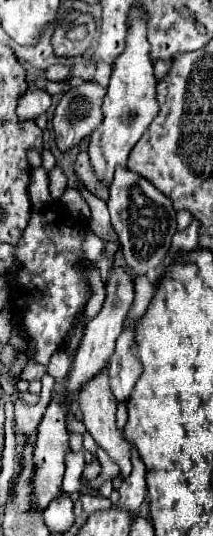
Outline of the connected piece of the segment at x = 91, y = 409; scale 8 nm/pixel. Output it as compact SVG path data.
M101 370L97 376L93 376L87 384L81 386L77 402L79 402L79 408L81 408L83 422L85 422L87 430L93 434L95 442L109 454L109 458L121 468L121 476L127 478L127 476L131 474L131 446L129 446L127 440L123 438L123 432L117 430L117 426L115 426L117 400L111 396L109 380L107 380L107 370Z

